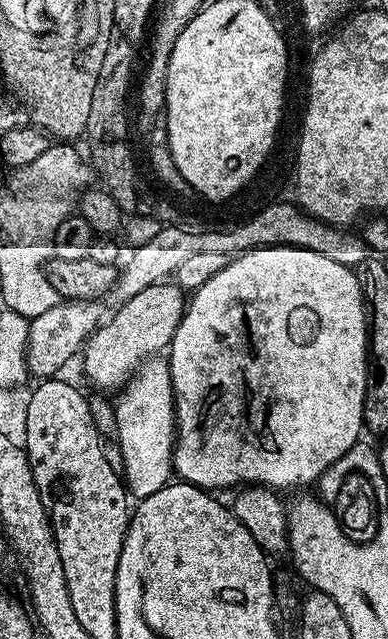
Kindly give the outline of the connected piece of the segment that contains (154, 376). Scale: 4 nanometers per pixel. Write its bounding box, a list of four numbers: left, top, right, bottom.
[116,356,176,499]

